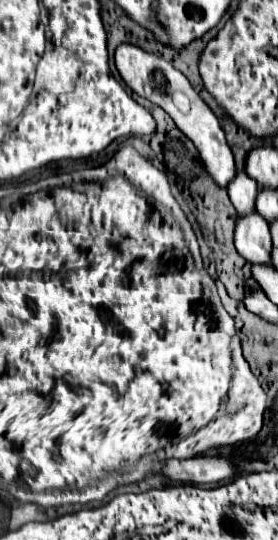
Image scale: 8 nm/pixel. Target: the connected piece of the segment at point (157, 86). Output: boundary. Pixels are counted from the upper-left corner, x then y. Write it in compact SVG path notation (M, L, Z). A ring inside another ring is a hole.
M121 43L117 47L117 51L115 51L115 65L117 65L117 71L123 77L123 81L137 95L149 99L151 103L159 105L161 109L165 109L171 115L175 125L199 149L201 161L203 161L205 169L211 173L211 177L217 181L217 185L227 187L227 181L231 181L231 177L235 175L235 161L233 161L231 147L227 145L225 133L223 133L223 129L219 125L219 119L209 109L209 105L199 97L199 93L193 89L189 79L181 71L177 71L169 61L165 61L161 55L143 51L141 47L129 45L129 43Z

